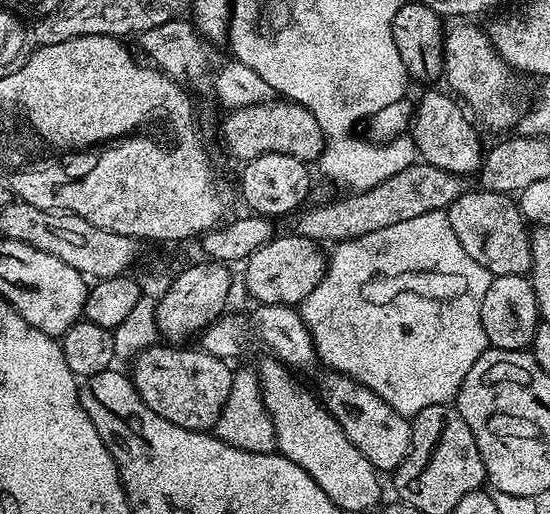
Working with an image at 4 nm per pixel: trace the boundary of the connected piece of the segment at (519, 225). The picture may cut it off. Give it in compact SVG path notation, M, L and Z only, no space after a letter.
M476 191L462 192L447 209L451 230L455 230L459 246L463 246L470 258L494 277L526 275L531 266L530 231L516 199L508 192Z

